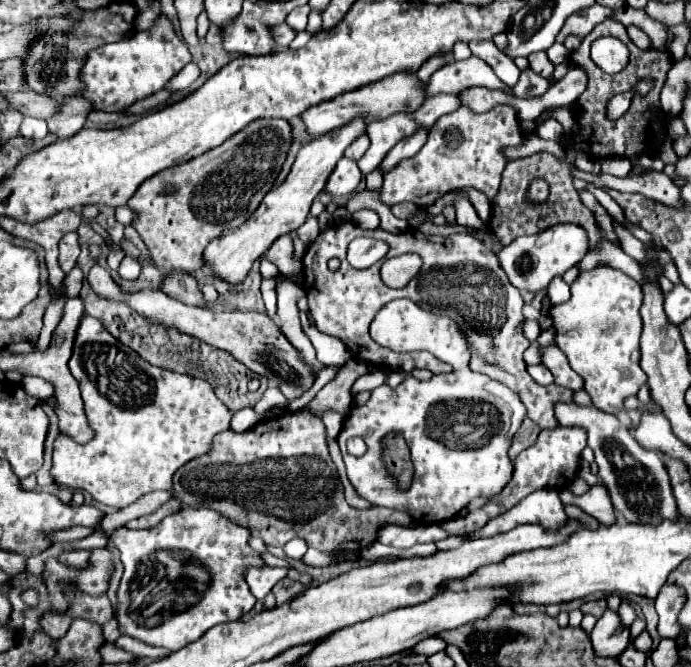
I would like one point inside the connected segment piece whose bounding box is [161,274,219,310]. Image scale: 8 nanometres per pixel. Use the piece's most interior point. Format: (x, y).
(186, 289)

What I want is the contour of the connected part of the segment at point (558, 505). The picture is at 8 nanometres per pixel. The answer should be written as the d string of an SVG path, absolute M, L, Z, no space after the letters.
M545 488L529 494L525 500L521 500L521 504L513 506L509 512L489 520L485 528L463 538L475 540L479 536L495 536L513 530L517 524L545 524L545 528L557 528L557 524L565 524L565 520L567 514L563 510L563 502L559 500L557 490Z

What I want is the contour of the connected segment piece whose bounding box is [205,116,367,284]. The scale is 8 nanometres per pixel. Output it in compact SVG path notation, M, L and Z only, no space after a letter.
M363 116L353 118L349 124L331 130L315 140L311 140L309 144L305 144L299 152L297 158L293 162L293 168L287 176L287 180L273 188L263 202L259 204L259 208L253 212L253 216L239 228L235 228L233 232L227 232L219 238L215 238L207 248L205 248L205 260L207 264L217 272L217 276L225 282L231 284L239 284L245 280L247 272L251 270L251 264L263 254L267 252L267 248L283 234L289 234L293 230L297 230L309 214L309 208L315 200L315 196L325 188L327 178L331 176L333 168L337 166L337 162L343 158L345 148L357 140L361 134L365 134L367 130L367 122Z

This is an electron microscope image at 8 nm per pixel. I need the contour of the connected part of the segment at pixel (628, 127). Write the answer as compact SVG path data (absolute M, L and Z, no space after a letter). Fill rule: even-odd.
M605 20L601 24L597 24L581 42L581 46L571 52L569 56L571 64L573 66L579 66L585 74L587 74L587 88L585 92L577 98L577 124L579 124L579 130L577 134L573 134L573 144L579 146L577 150L579 152L585 152L587 156L595 158L595 160L601 160L601 158L611 158L611 156L621 156L621 158L627 158L629 162L635 162L633 166L633 174L645 174L649 172L647 168L641 168L637 164L637 160L645 154L645 156L655 156L657 154L657 148L659 148L659 142L665 138L667 134L667 122L665 122L665 112L661 110L661 104L659 104L659 92L667 80L667 72L671 70L673 66L673 58L669 56L667 50L655 50L655 48L647 48L647 50L641 50L637 48L629 38L627 38L627 32L625 32L625 26L623 24L617 24L615 20ZM603 36L613 36L613 38L619 38L631 52L629 56L629 64L623 72L619 74L605 74L601 68L595 66L595 62L589 58L589 48L593 44L593 40L597 38L603 38ZM645 76L653 76L657 80L655 88L645 96L635 96L635 100L631 102L631 108L627 112L627 116L623 118L617 118L617 120L609 120L607 118L607 104L609 100L615 96L615 94L621 94L621 92L627 92L631 90L641 78Z

